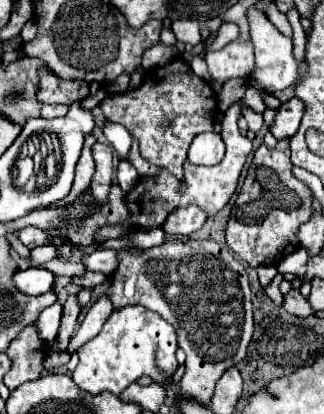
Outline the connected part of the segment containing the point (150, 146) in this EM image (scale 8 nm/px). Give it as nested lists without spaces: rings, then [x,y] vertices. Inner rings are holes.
[[[182,57],[172,59],[164,67],[146,71],[138,89],[110,95],[102,101],[100,109],[108,121],[124,125],[134,137],[138,137],[140,153],[146,161],[166,167],[174,175],[180,175],[192,139],[202,131],[212,131],[218,113],[212,85],[194,75]]]

